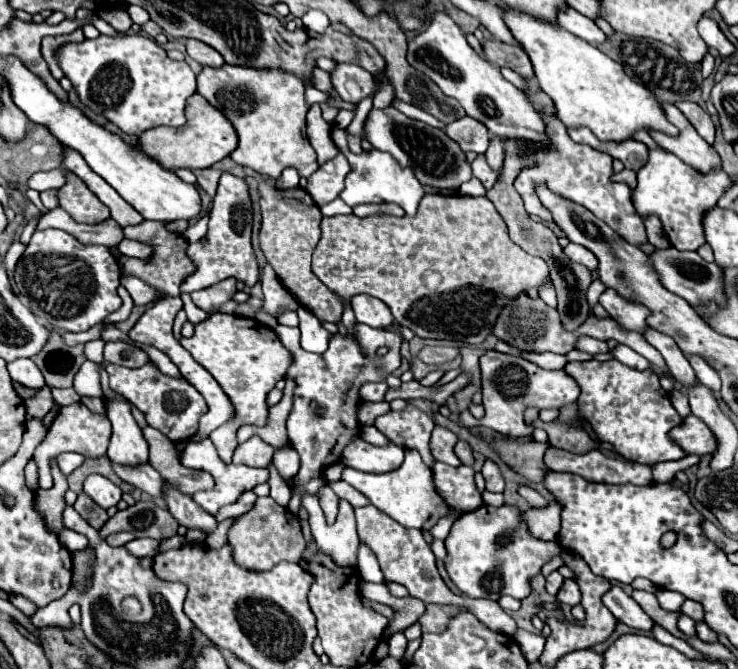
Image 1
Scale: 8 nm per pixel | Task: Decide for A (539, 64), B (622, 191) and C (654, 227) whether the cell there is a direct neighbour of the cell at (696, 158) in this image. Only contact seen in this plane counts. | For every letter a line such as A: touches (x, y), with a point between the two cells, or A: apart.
A: touches (668, 121)
B: apart
C: apart

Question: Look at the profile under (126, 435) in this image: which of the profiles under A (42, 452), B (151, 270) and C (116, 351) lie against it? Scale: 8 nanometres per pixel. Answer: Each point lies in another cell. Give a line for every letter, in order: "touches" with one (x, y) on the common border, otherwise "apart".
A: touches (110, 434)
B: apart
C: apart

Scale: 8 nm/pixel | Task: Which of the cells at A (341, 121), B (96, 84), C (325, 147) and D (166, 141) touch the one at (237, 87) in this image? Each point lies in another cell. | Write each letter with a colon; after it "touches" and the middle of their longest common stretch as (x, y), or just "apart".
A: apart
B: touches (196, 83)
C: touches (307, 136)
D: touches (225, 116)

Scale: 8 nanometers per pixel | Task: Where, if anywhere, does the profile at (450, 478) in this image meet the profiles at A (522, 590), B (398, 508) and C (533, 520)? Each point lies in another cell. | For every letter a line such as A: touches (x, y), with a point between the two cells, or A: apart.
A: touches (472, 510)
B: touches (435, 489)
C: apart

